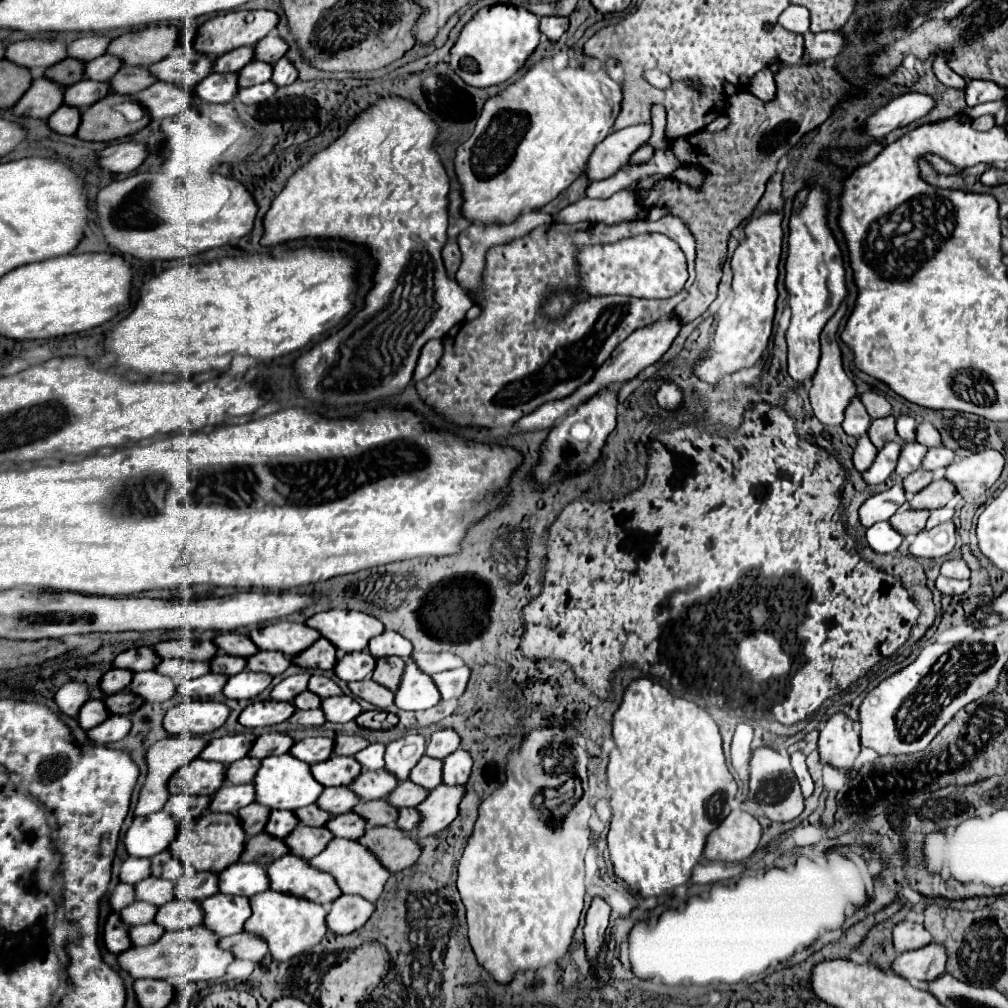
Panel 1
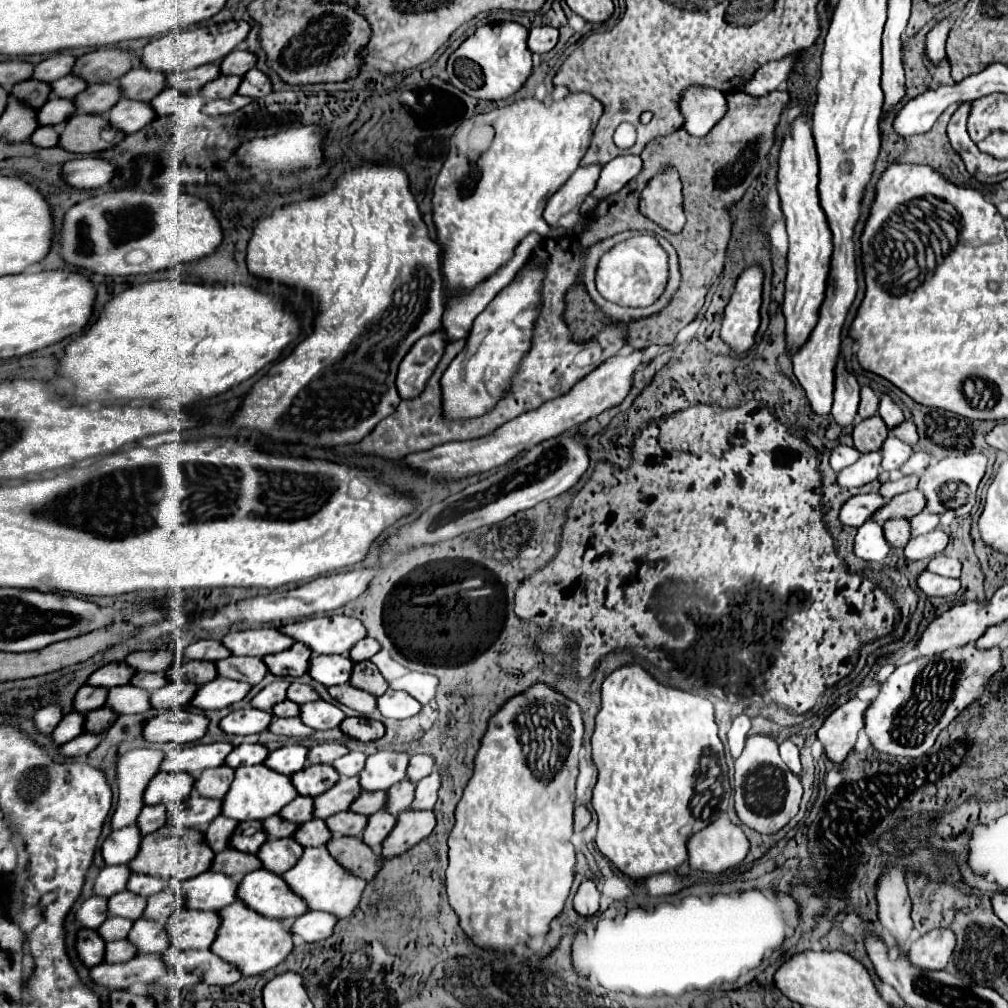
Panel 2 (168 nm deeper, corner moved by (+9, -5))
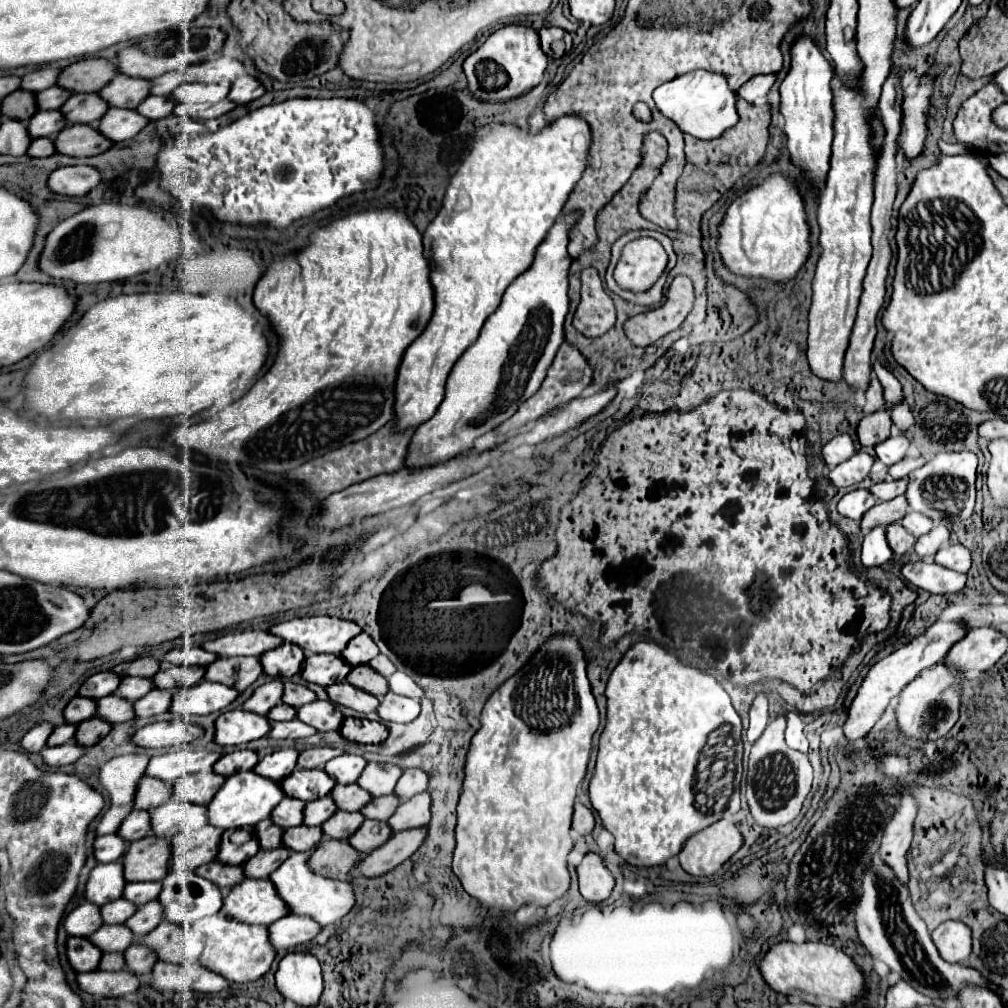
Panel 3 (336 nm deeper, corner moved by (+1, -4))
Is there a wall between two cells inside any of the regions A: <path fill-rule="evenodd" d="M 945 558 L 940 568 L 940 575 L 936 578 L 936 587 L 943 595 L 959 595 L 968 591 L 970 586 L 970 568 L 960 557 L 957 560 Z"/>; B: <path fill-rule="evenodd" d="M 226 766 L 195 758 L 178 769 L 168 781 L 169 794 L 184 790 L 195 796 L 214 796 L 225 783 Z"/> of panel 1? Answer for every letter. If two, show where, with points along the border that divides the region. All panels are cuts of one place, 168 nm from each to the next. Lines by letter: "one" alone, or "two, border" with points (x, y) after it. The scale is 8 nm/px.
A: two, border (940, 575), (954, 578), (968, 579)
B: one

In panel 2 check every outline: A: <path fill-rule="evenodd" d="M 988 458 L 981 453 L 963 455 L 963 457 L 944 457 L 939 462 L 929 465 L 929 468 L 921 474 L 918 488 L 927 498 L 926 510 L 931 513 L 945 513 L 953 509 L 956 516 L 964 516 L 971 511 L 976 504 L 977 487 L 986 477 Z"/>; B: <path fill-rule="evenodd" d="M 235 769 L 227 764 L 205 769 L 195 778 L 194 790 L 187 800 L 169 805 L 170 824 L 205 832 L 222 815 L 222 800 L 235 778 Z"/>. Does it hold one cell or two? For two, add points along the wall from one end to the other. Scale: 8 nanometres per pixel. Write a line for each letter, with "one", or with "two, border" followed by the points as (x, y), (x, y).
A: one
B: two, border (193, 790), (203, 796), (221, 800)

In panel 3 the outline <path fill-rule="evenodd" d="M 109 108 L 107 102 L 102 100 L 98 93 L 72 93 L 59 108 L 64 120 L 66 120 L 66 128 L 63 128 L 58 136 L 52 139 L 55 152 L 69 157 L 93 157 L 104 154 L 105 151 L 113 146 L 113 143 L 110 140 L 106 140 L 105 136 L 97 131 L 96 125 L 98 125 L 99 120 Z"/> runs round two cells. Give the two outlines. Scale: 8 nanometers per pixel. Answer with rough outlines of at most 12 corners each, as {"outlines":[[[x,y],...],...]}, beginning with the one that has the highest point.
{"outlines":[[[72,93],[66,127],[96,127],[109,108],[98,93]],[[96,127],[63,128],[56,153],[97,156],[113,146]]]}

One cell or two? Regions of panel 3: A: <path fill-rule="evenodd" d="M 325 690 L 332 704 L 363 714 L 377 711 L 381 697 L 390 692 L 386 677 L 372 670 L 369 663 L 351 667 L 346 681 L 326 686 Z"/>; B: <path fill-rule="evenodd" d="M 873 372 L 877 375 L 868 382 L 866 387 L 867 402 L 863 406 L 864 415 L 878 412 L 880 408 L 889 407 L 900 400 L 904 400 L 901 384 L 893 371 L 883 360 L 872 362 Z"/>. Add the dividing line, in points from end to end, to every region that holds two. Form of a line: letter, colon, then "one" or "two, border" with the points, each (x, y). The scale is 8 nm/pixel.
A: two, border (346, 681), (372, 693), (379, 699)
B: two, border (877, 377), (878, 382), (882, 386), (886, 406)

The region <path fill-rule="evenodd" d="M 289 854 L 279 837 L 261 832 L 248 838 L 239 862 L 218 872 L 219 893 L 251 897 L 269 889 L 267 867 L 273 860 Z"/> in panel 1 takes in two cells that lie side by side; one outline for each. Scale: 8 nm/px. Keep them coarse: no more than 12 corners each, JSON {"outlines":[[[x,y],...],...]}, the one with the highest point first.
{"outlines":[[[261,832],[245,841],[239,862],[268,867],[289,850],[283,840]],[[235,862],[219,893],[251,897],[269,889],[267,867]]]}

